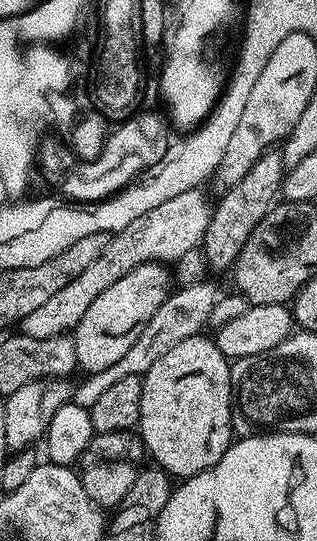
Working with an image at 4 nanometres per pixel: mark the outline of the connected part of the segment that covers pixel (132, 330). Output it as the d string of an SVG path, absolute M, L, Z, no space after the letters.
M146 262L133 272L125 272L121 280L114 282L110 288L105 288L93 304L85 311L85 316L75 325L73 337L75 339L75 351L79 361L78 369L92 374L109 368L109 364L117 364L129 348L133 348L133 340L141 332L141 328L161 308L169 293L167 287L168 267L155 262Z

